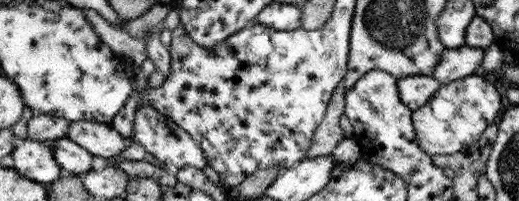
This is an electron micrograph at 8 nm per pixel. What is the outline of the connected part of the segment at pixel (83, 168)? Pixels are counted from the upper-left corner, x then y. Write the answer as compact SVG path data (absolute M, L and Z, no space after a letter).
M67 138L56 139L47 144L55 155L55 161L61 169L68 170L75 175L83 176L92 170L90 151L80 147Z

